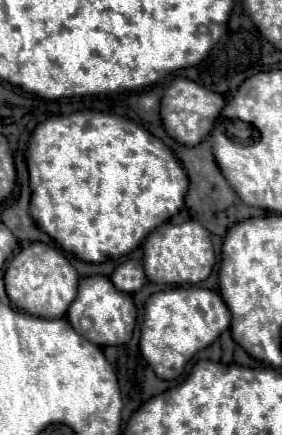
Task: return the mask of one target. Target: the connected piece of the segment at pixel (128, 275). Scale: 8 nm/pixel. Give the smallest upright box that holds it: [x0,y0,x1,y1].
[111,260,147,294]

